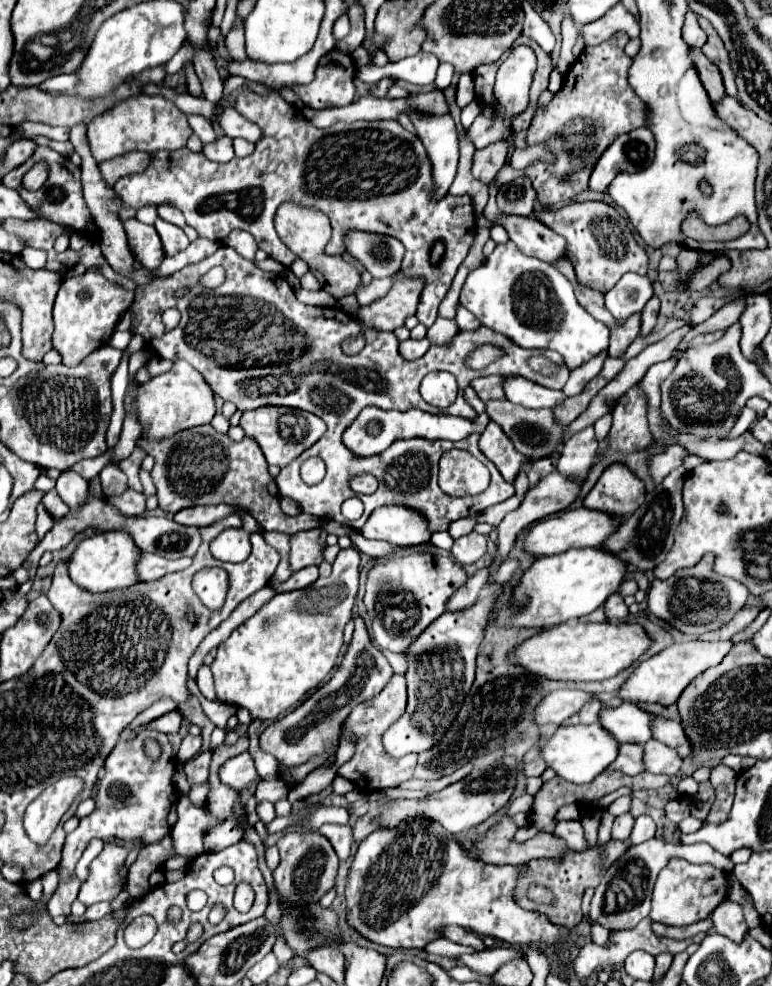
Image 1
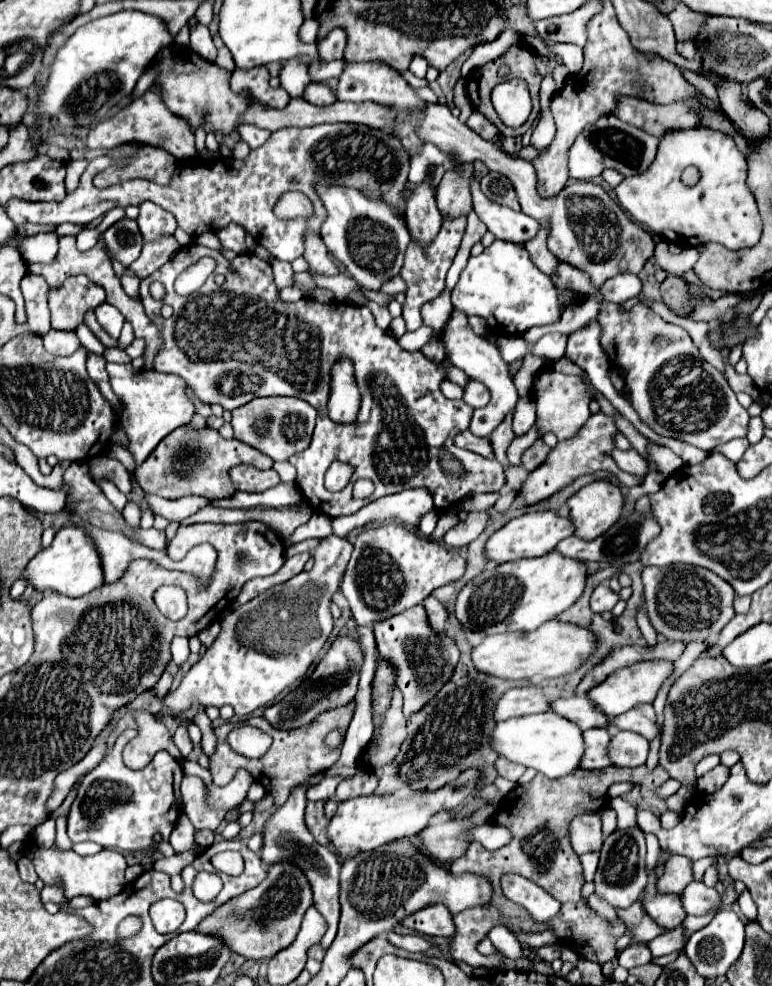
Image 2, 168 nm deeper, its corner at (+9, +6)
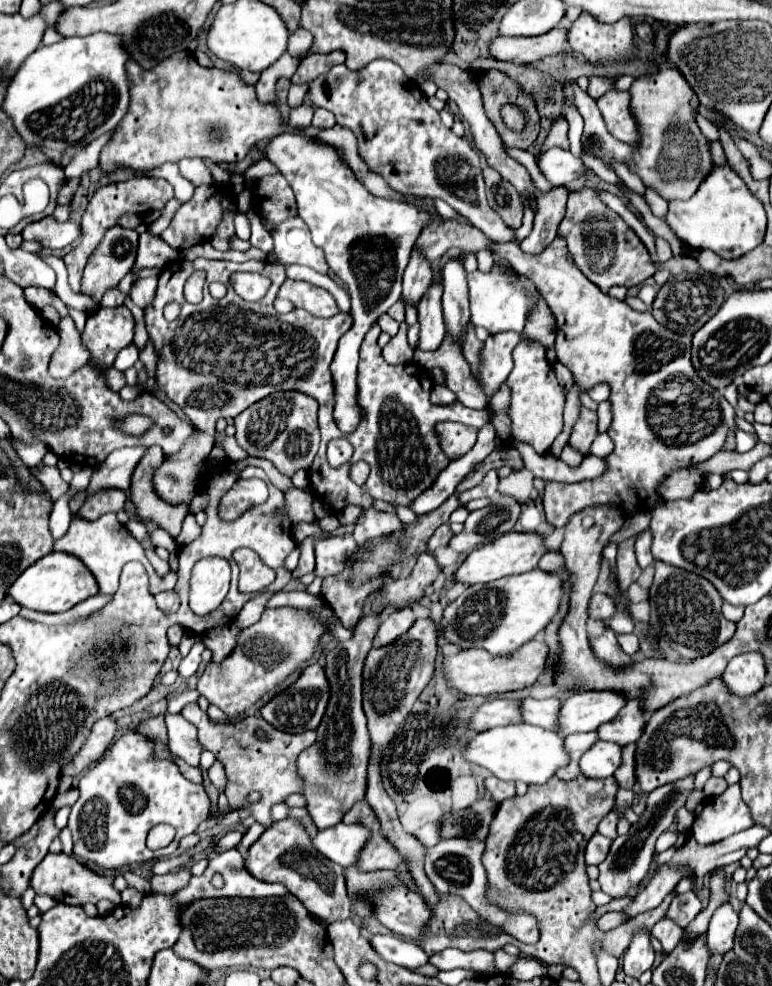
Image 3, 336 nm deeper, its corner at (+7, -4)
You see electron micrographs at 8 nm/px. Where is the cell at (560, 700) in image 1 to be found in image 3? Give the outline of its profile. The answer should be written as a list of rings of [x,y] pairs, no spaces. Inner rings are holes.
[[[494,699],[494,701],[484,703],[474,713],[470,729],[472,731],[486,731],[490,727],[510,725],[510,723],[520,723],[520,721],[522,721],[520,701],[516,701],[516,699]]]

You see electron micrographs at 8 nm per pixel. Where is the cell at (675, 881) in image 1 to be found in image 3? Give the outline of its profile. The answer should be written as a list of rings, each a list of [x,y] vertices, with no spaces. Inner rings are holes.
[[[662,917],[654,927],[652,927],[652,935],[662,943],[664,953],[674,951],[674,947],[680,943],[684,929],[678,927],[678,923],[670,921],[670,917]]]

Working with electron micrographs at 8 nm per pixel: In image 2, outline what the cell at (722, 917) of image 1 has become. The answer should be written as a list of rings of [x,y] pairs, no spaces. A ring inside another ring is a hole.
[[[696,881],[686,885],[686,889],[680,895],[680,901],[682,901],[682,909],[688,915],[704,915],[710,909],[720,907],[718,891],[712,887],[706,887],[704,883],[696,883]]]

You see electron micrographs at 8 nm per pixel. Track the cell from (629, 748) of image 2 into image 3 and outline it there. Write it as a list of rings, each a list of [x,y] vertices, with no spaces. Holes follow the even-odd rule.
[[[598,741],[596,745],[592,745],[590,751],[586,751],[586,755],[582,755],[580,769],[590,779],[602,779],[614,775],[620,763],[622,763],[622,747],[618,743]]]

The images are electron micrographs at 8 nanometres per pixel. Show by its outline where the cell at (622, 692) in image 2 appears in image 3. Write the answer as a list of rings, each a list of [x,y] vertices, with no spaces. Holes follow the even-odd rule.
[[[582,691],[562,703],[558,735],[568,737],[578,731],[596,731],[602,723],[614,719],[628,703],[618,691]]]

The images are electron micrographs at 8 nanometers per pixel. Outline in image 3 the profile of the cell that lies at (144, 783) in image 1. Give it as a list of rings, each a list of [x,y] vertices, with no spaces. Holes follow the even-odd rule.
[[[128,731],[118,741],[110,745],[106,755],[80,779],[78,791],[80,799],[70,811],[68,827],[74,837],[74,855],[86,863],[96,863],[102,869],[118,869],[122,865],[132,863],[146,863],[160,857],[174,855],[178,849],[178,843],[184,835],[190,835],[198,829],[198,825],[208,817],[208,805],[210,799],[202,785],[190,783],[172,761],[154,761],[150,757],[152,753],[152,739],[146,739],[146,735],[140,735],[136,731]],[[168,823],[176,829],[176,839],[170,847],[160,851],[150,851],[146,847],[146,835],[148,831],[158,825]]]

